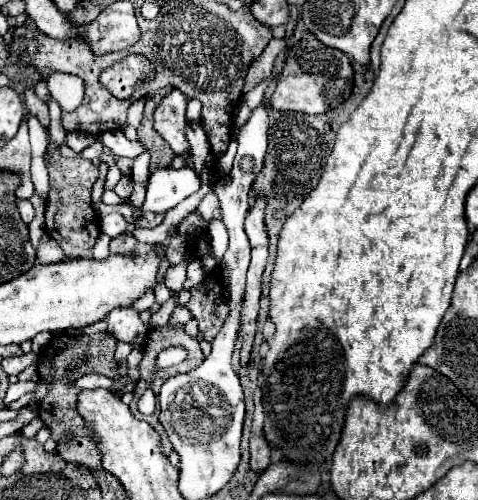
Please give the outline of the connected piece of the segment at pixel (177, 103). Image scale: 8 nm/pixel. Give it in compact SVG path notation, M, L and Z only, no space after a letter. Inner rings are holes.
M172 90L168 96L162 98L160 106L154 112L154 130L170 144L176 154L188 152L190 144L186 140L186 96L178 90Z

